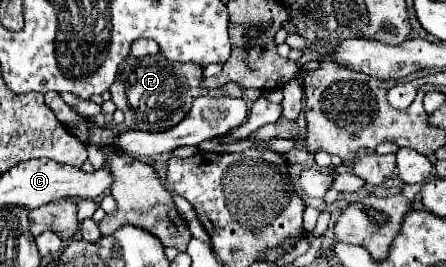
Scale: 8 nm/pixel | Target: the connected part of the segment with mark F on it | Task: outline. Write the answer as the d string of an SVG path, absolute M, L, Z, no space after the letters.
M152 55L152 57L126 57L124 63L120 63L118 67L118 75L110 87L112 93L112 101L116 103L116 107L120 111L124 111L126 115L126 127L128 129L138 129L138 131L166 131L170 127L174 127L176 123L180 123L184 119L184 115L190 111L192 101L200 95L228 95L226 89L208 89L202 87L202 67L196 63L172 63L168 59L164 59L162 55Z

